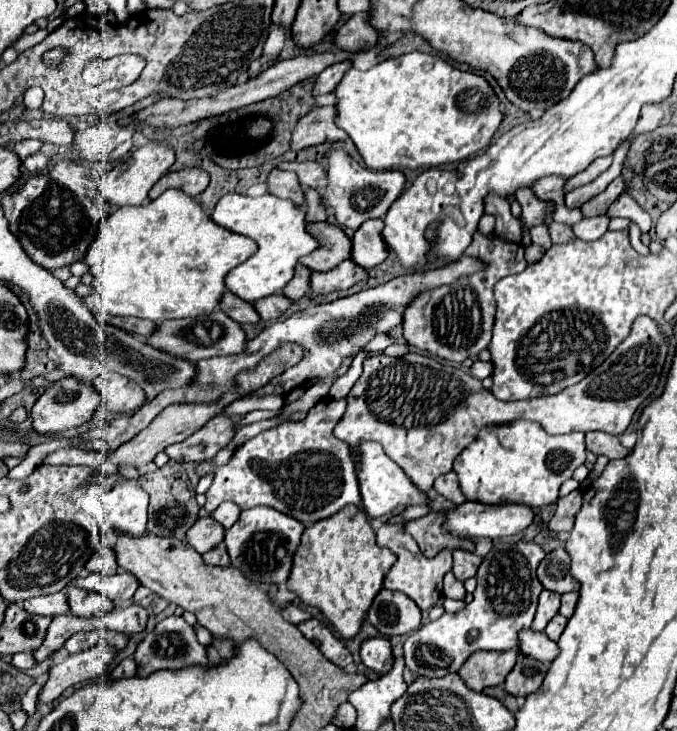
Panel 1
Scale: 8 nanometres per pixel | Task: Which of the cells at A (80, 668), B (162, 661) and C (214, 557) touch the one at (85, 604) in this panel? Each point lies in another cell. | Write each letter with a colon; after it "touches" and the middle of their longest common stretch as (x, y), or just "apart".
A: apart
B: apart
C: apart

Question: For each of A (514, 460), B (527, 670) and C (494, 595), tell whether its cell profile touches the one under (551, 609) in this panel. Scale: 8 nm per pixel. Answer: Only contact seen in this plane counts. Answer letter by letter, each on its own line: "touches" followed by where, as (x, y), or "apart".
A: apart
B: apart
C: touches (536, 608)

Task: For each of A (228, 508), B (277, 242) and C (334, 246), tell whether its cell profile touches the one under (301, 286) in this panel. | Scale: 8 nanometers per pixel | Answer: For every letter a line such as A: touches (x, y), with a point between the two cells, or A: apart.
A: apart
B: touches (290, 279)
C: touches (305, 266)

